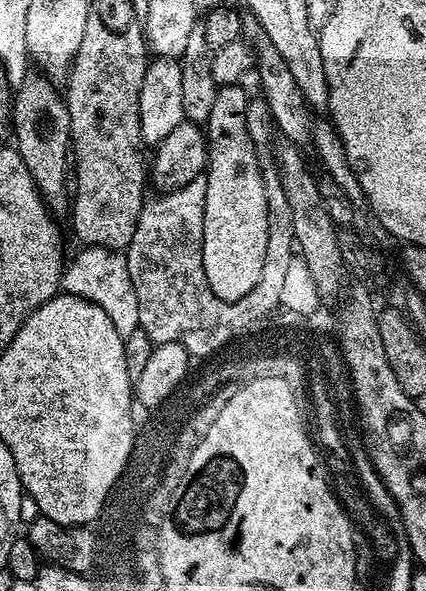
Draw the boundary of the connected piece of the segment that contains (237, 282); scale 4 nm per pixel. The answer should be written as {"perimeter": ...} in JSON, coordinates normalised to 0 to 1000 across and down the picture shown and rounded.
{"perimeter":[[[573,144],[521,146],[509,154],[505,169],[495,174],[495,190],[477,210],[486,245],[491,250],[491,272],[477,296],[481,305],[481,343],[477,345],[477,413],[472,415],[477,453],[486,467],[486,477],[502,499],[521,511],[549,511],[580,497],[608,474],[617,457],[617,433],[627,426],[627,399],[631,398],[631,381],[627,379],[627,325],[617,318],[617,298],[608,284],[603,254],[594,247],[585,225],[580,223],[580,183],[585,181],[587,161],[575,159]]]}

